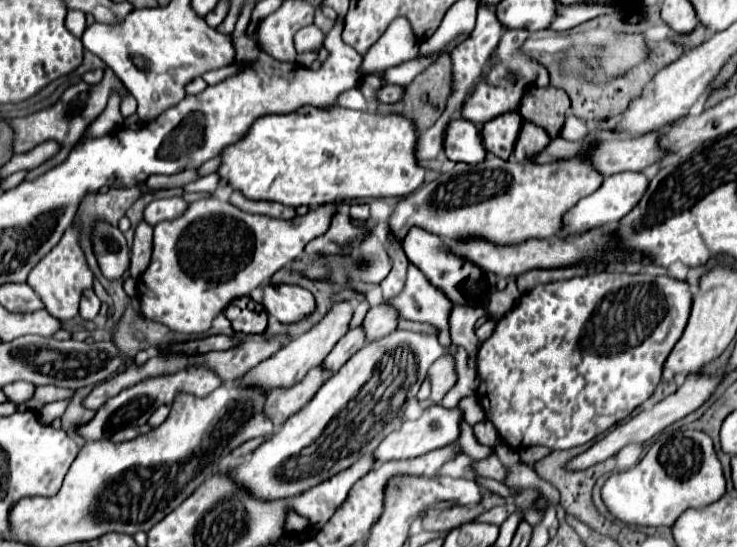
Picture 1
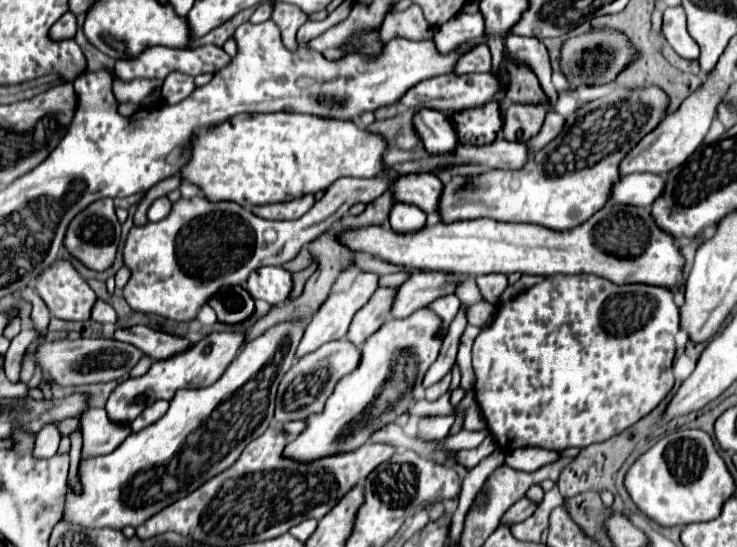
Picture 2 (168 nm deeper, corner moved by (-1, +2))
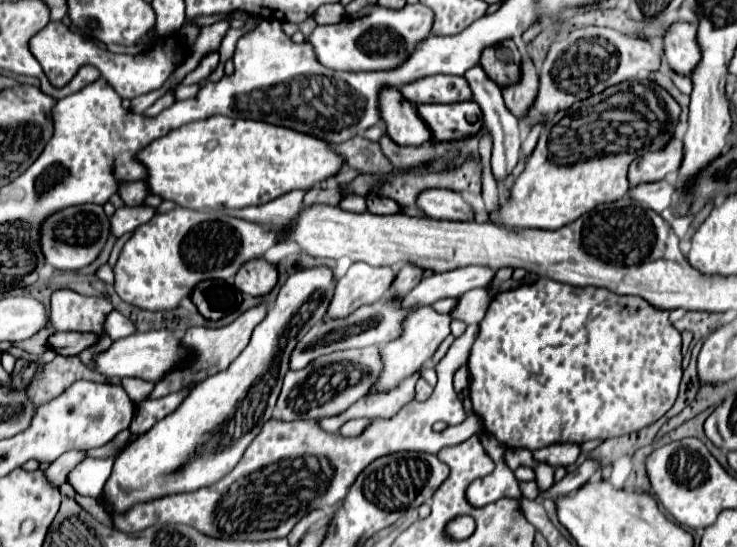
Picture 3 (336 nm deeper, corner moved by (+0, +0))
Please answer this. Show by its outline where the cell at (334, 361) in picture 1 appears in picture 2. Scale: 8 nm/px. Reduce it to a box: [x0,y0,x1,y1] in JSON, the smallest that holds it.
[347,287,395,347]

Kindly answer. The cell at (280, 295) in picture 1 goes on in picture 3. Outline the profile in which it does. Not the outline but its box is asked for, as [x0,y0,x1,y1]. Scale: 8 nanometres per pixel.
[234,257,278,297]

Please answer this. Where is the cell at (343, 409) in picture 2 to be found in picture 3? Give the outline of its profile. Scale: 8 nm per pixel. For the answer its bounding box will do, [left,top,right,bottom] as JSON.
[372,305,450,393]

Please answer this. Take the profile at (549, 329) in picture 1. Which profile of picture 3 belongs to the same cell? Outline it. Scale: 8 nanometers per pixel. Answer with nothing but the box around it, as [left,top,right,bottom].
[468,279,682,451]

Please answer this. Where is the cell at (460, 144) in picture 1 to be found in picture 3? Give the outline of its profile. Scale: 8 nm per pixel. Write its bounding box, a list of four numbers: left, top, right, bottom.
[378,87,432,145]

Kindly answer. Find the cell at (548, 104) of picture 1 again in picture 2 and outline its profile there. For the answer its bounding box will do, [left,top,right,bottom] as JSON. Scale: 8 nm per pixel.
[507,63,549,105]

